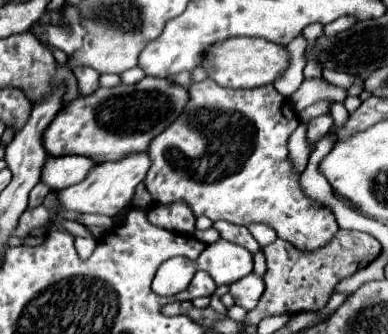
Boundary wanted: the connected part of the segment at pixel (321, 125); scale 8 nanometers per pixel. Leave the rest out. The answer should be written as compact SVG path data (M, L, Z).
M330 113L312 119L312 121L308 123L308 133L306 133L310 147L314 147L314 143L318 143L318 141L332 129L332 125L334 125L334 119L332 119Z

